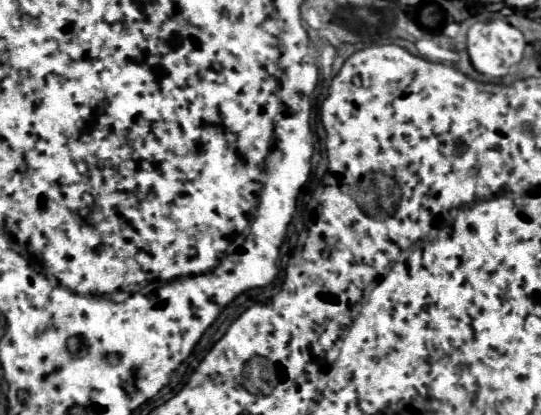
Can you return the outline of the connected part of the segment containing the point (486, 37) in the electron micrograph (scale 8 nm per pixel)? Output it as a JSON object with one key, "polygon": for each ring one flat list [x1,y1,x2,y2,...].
{"polygon":[[493,19,475,23,467,33,467,51,473,67,487,77,505,77,525,51,525,39,513,25]]}

